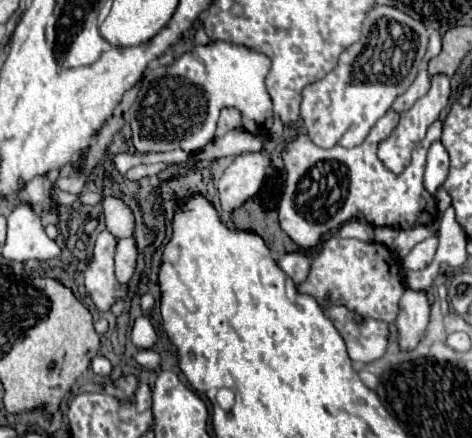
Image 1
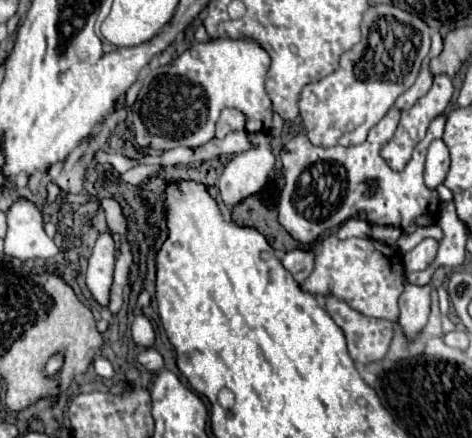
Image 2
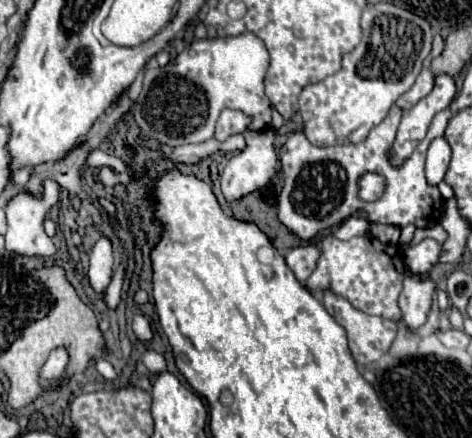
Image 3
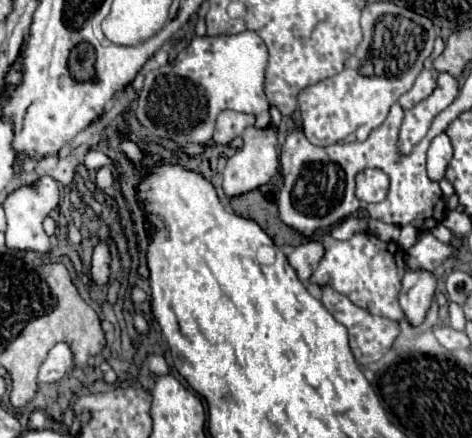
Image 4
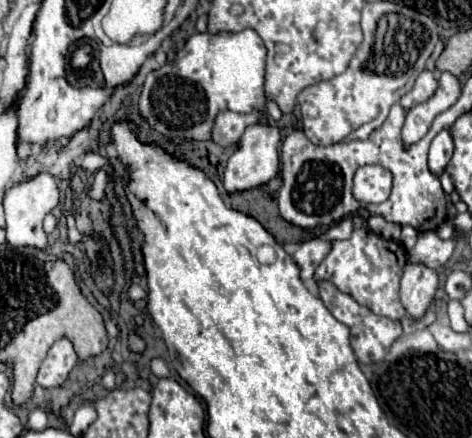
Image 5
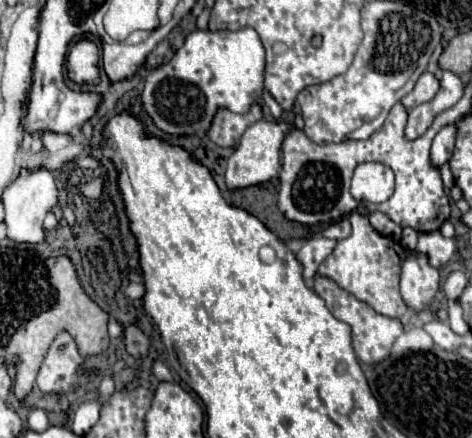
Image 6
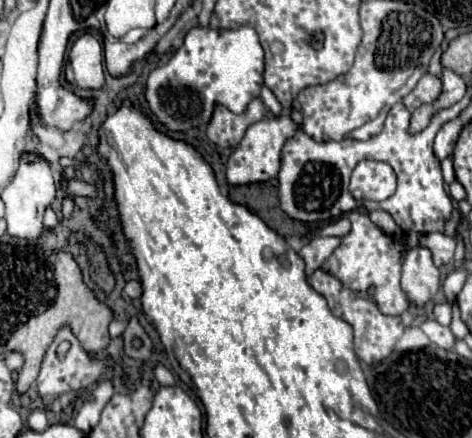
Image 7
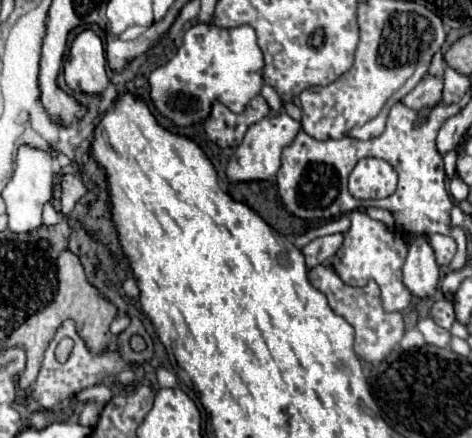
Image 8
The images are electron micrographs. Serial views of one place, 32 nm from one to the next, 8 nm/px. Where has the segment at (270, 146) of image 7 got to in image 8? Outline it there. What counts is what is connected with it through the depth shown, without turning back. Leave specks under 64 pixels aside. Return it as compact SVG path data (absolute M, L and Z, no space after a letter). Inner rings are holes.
M270 114L264 120L252 124L236 148L234 156L228 160L226 176L230 182L250 182L250 180L268 180L280 170L280 152L286 148L300 130L300 122L288 118L288 114Z

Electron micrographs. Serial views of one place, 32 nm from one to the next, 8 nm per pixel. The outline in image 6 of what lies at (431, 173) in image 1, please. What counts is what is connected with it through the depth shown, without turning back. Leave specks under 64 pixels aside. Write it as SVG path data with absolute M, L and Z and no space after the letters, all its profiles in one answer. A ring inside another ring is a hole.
M444 126L436 134L432 148L430 148L430 160L432 160L434 168L440 168L442 164L448 162L448 154L452 154L452 150L454 150L454 138L456 138L454 134L456 134L454 126Z

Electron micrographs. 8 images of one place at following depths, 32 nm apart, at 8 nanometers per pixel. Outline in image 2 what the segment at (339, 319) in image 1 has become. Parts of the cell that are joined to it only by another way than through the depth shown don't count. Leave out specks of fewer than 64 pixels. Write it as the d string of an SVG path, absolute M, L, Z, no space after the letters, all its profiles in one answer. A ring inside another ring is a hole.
M326 296L326 312L344 332L350 358L356 364L370 364L384 358L392 340L392 322L358 314L334 296Z

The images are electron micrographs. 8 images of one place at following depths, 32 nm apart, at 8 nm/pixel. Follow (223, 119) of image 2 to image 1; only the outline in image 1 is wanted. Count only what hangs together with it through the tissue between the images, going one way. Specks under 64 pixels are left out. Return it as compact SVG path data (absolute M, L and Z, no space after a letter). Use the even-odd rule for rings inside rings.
M224 108L222 114L220 114L220 120L218 120L218 128L216 128L216 136L224 136L228 130L234 130L234 128L240 128L242 122L240 122L240 112L236 112L236 108Z

